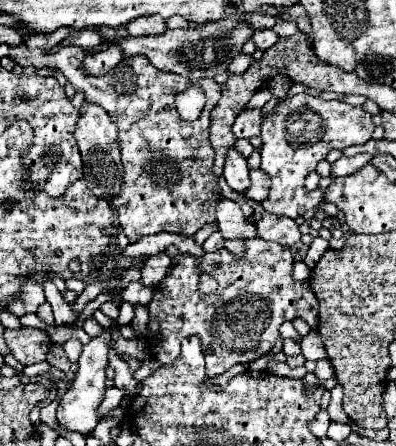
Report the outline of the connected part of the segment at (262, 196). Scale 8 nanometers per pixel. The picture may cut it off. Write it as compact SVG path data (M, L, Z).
M250 170L250 188L244 192L248 198L252 200L266 200L268 190L270 190L270 176L266 176L266 172L262 170Z

